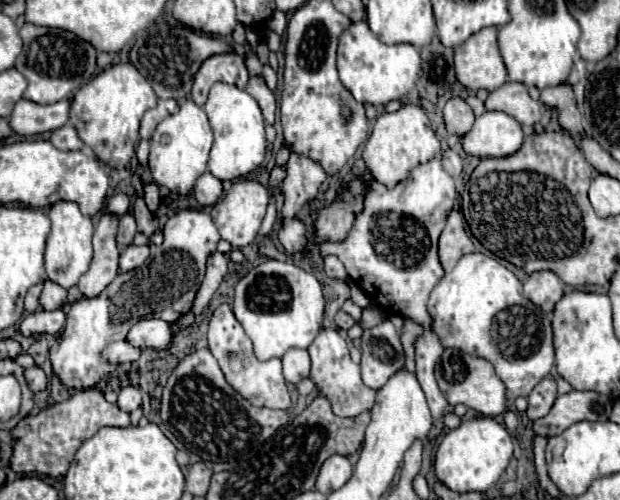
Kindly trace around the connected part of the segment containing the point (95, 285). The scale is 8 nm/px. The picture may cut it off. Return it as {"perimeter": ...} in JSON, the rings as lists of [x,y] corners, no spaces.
{"perimeter":[[[102,214],[96,220],[96,230],[94,230],[94,240],[92,240],[94,258],[92,258],[90,270],[78,282],[78,288],[86,298],[100,296],[118,274],[120,250],[114,240],[116,228],[118,228],[116,214]]]}

